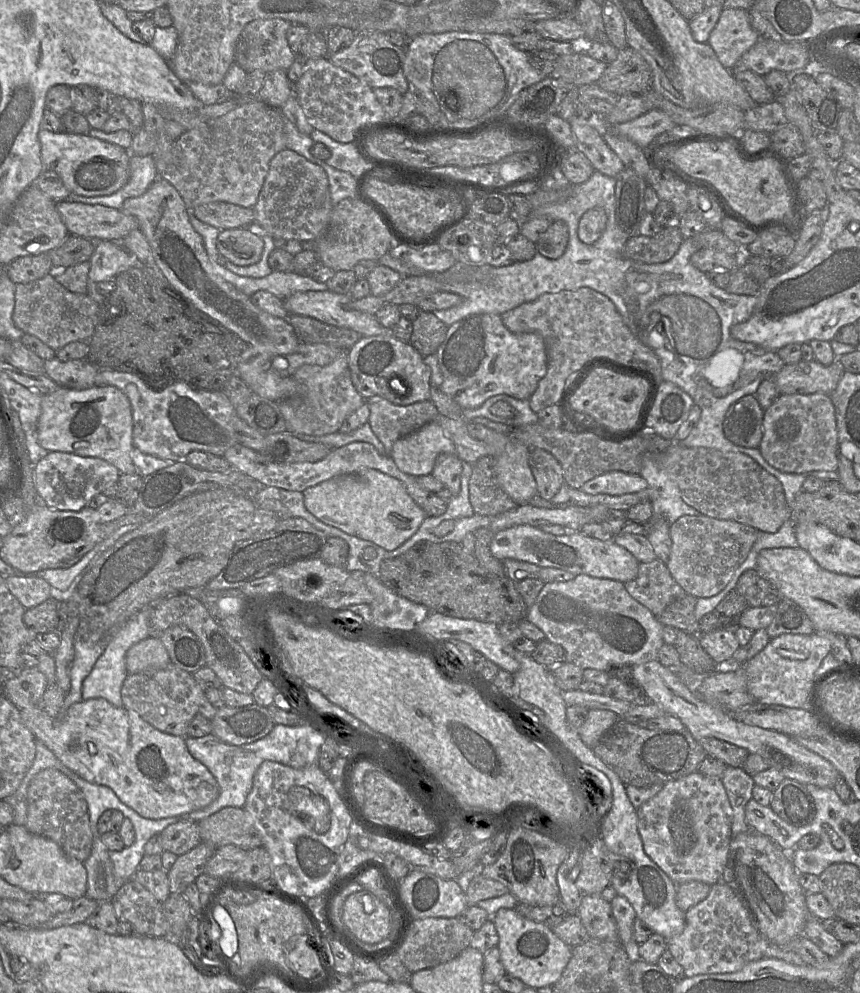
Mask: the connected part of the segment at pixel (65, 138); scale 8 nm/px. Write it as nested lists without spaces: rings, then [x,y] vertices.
[[[40,129],[38,138],[43,170],[54,171],[71,193],[87,197],[111,195],[129,180],[130,156],[116,144],[88,135],[54,133],[45,129]]]

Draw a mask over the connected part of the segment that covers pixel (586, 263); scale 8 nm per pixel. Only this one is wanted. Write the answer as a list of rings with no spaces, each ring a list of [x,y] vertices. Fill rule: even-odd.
[[[595,171],[586,182],[574,185],[565,200],[534,208],[528,215],[529,218],[543,217],[552,221],[562,220],[566,223],[568,227],[568,244],[563,255],[557,259],[549,259],[537,252],[530,260],[521,262],[515,261],[504,267],[493,267],[489,264],[470,266],[456,263],[453,267],[448,269],[458,272],[456,274],[449,274],[448,271],[444,271],[441,274],[424,274],[418,267],[412,264],[406,264],[402,260],[392,257],[388,252],[378,260],[378,264],[397,271],[402,277],[433,275],[441,281],[448,282],[448,284],[450,284],[450,292],[461,296],[462,302],[449,309],[433,312],[437,318],[448,327],[473,315],[502,315],[523,303],[532,302],[547,293],[557,293],[563,290],[576,290],[582,287],[588,287],[604,294],[615,304],[624,322],[633,334],[642,343],[651,348],[659,358],[662,368],[660,380],[671,382],[681,388],[691,396],[694,405],[698,405],[701,408],[702,413],[697,425],[687,438],[677,443],[690,448],[704,447],[724,452],[740,452],[750,456],[782,484],[785,500],[791,513],[795,498],[797,494],[802,491],[802,484],[807,477],[812,476],[821,480],[838,480],[838,472],[809,471],[801,474],[781,472],[772,467],[763,458],[758,448],[747,448],[732,443],[725,437],[723,430],[724,419],[729,407],[746,395],[755,395],[762,381],[765,379],[765,375],[761,374],[744,387],[728,394],[721,393],[721,389],[733,385],[738,379],[744,362],[744,353],[764,354],[766,351],[770,351],[754,343],[736,340],[731,336],[731,328],[734,325],[745,322],[751,317],[758,300],[757,296],[729,293],[725,289],[715,286],[706,273],[695,268],[691,264],[690,258],[695,252],[701,250],[696,237],[685,239],[677,253],[669,261],[664,263],[645,264],[623,257],[622,250],[629,237],[616,223],[615,186],[616,178]],[[594,207],[604,209],[607,216],[606,227],[595,242],[586,244],[578,237],[578,225],[582,215],[587,210]],[[719,363],[723,363],[727,368],[731,368],[731,372],[723,370],[720,374],[716,374],[714,367]]]

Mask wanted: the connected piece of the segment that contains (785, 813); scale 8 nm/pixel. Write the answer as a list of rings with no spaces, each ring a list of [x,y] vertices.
[[[785,778],[773,791],[771,809],[794,826],[805,826],[815,818],[816,807],[806,785]]]

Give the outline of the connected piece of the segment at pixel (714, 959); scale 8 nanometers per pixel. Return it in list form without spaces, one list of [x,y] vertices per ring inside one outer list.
[[[717,882],[704,900],[685,912],[683,932],[666,939],[666,944],[667,950],[683,967],[684,977],[693,977],[737,972],[748,962],[763,958],[760,937],[757,923],[738,890],[725,882]]]

